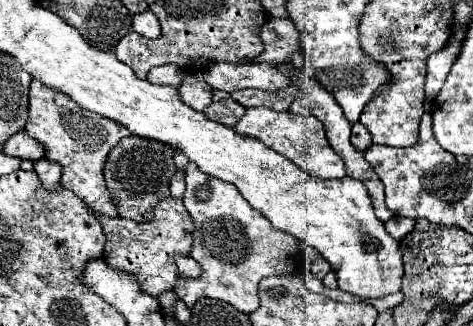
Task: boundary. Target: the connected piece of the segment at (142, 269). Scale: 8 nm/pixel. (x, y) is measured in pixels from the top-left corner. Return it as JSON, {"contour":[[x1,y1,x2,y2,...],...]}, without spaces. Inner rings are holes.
{"contour":[[167,198,155,208,155,216,147,224,137,224,133,220,125,218,105,218,101,214,95,214,101,222,107,242,105,242,105,260,117,268,127,268,127,272,133,272,137,280,141,280,141,288,149,292,151,296,159,296,163,292,169,292,175,288,177,282,177,266,175,256,183,254,189,256,191,252,191,232,193,232,193,220,189,212,185,212,185,206,181,200]]}

